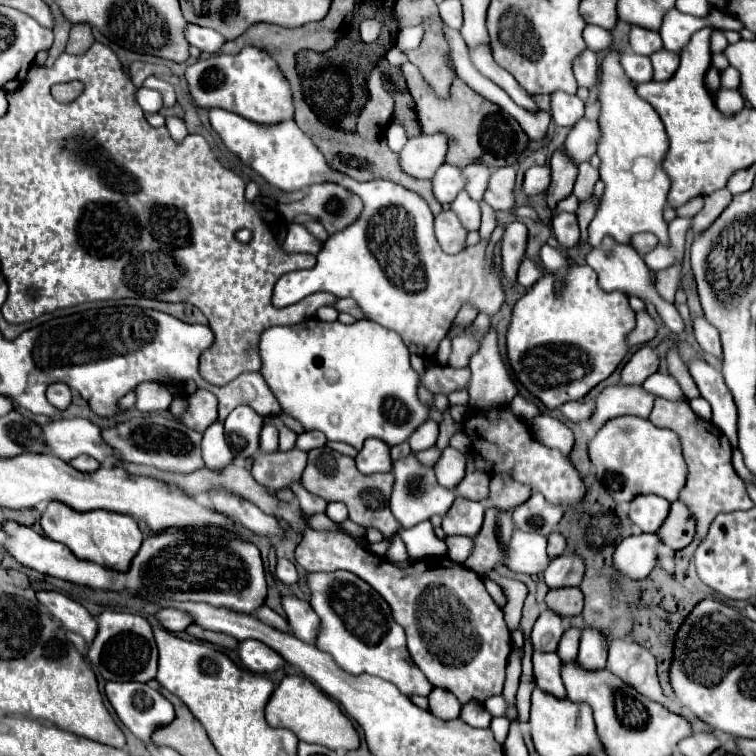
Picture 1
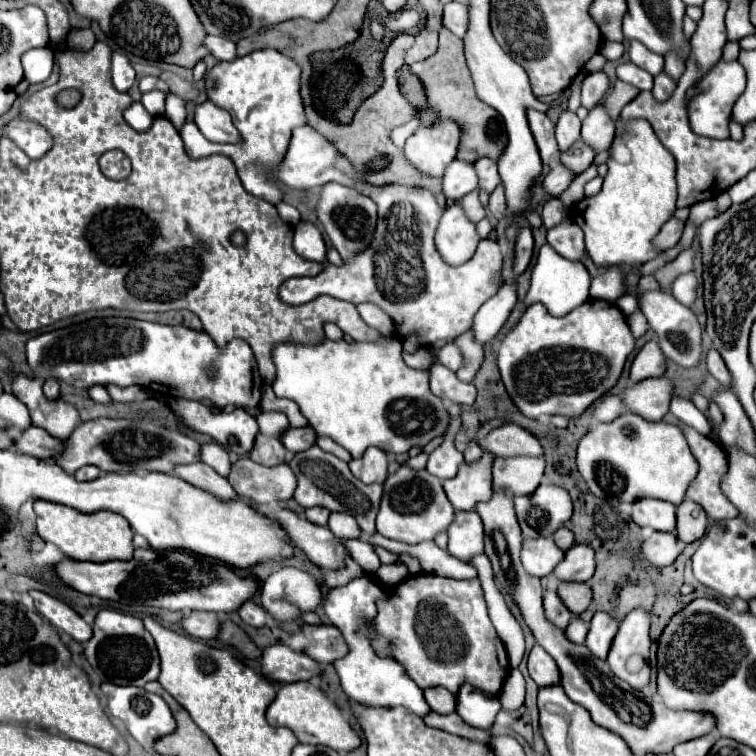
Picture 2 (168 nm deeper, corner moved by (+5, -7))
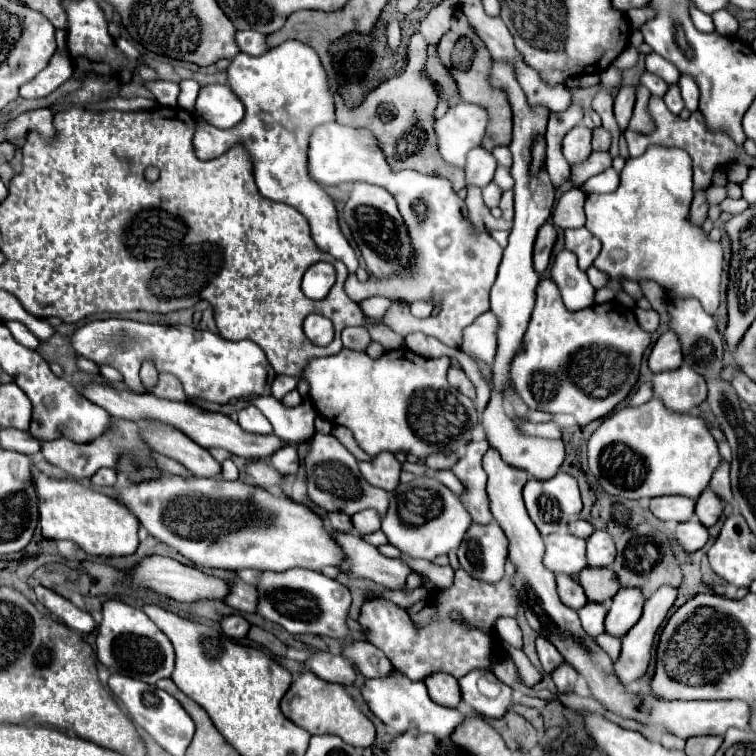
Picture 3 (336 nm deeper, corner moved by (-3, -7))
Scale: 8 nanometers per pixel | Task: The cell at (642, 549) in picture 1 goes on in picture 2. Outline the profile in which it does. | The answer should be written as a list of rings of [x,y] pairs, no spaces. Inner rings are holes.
[[[654,532],[640,546],[642,558],[656,568],[672,564],[680,552],[682,552],[682,544],[678,544],[678,540],[674,538],[674,532],[670,532],[670,534]]]

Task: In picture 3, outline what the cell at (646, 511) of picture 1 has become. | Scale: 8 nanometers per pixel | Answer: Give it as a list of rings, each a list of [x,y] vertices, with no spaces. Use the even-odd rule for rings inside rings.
[[[658,496],[650,500],[650,510],[654,516],[674,522],[686,522],[694,518],[694,506],[696,500],[686,496]]]

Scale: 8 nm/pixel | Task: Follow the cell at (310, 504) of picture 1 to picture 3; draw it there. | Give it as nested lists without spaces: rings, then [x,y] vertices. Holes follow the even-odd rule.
[[[330,512],[328,522],[330,522],[330,528],[336,532],[350,532],[352,530],[352,518],[342,512]]]

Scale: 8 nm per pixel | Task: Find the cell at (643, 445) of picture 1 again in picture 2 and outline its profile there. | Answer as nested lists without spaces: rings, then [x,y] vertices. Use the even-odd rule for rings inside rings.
[[[620,414],[616,420],[592,428],[578,444],[576,464],[596,496],[616,496],[620,502],[658,498],[678,506],[686,486],[698,474],[698,464],[674,424],[646,422],[636,414]]]

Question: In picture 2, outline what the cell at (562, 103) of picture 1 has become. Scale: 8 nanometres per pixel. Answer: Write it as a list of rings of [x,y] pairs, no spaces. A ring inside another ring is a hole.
[[[564,110],[556,122],[556,140],[558,140],[558,146],[560,150],[568,150],[578,138],[580,138],[580,118],[570,112],[570,110]]]

